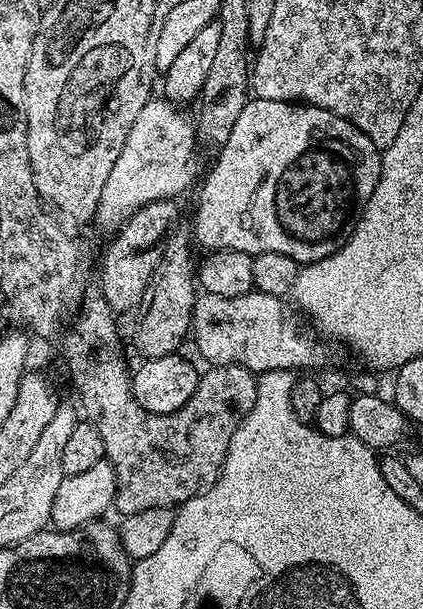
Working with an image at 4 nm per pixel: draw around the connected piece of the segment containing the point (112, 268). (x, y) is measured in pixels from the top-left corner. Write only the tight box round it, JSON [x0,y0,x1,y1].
[99,200,176,313]

